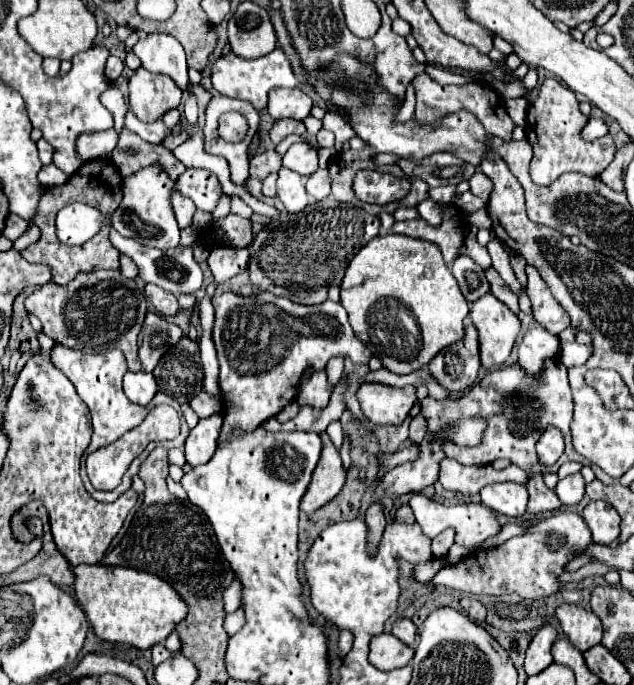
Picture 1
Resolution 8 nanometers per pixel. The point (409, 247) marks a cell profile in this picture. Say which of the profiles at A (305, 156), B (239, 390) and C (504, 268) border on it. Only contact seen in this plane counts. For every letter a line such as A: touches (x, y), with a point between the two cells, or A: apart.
A: apart
B: touches (353, 330)
C: apart

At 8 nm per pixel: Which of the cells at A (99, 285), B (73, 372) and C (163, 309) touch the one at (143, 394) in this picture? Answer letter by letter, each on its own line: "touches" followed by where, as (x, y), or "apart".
A: touches (134, 371)
B: touches (127, 396)
C: apart

